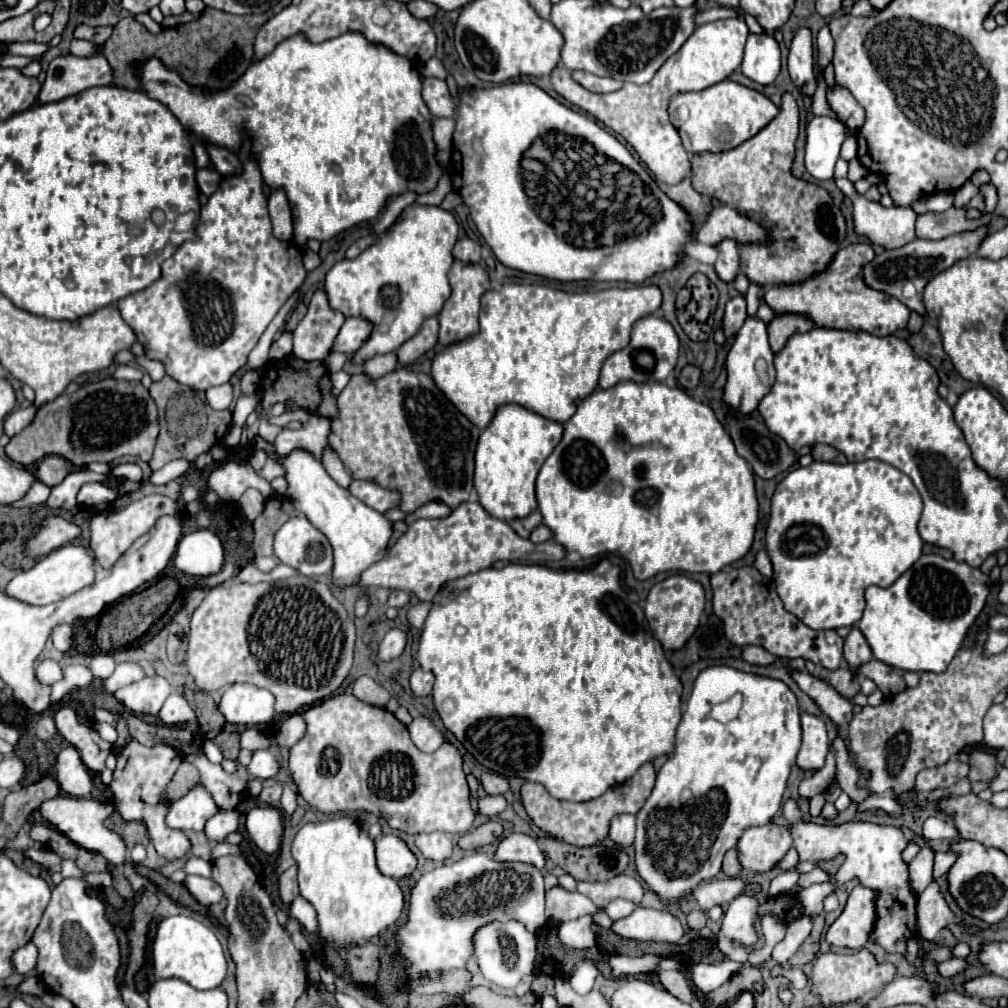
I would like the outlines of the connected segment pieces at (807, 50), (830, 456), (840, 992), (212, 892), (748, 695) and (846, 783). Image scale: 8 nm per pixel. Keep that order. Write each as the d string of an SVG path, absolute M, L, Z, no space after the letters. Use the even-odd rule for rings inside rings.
M807 27L795 31L789 47L789 75L797 89L807 95L813 95L817 87L815 69L813 69L813 33Z
M817 443L813 445L813 451L811 451L813 459L815 461L835 461L835 463L845 463L845 455L841 455L837 449L829 447L829 445L823 445L823 443Z
M867 949L857 951L855 955L837 955L837 953L825 953L817 955L813 961L813 991L819 993L823 1005L831 1003L845 1003L869 997L877 993L883 985L893 981L895 967L891 963L875 963L873 955Z
M187 875L183 885L201 905L211 905L211 903L217 903L217 901L223 899L221 887L215 885L211 879L197 877L197 875Z
M709 667L701 671L693 685L693 693L686 704L686 710L682 714L681 723L677 727L677 739L675 739L675 751L665 761L665 765L657 773L657 783L643 805L643 809L637 813L637 835L635 835L635 867L639 877L647 883L647 887L659 897L661 903L667 905L679 905L685 899L693 895L693 891L713 879L717 873L721 873L723 857L729 849L737 845L737 839L741 837L741 831L749 829L751 825L765 825L773 819L773 815L781 807L785 783L789 777L791 767L795 765L797 751L801 747L801 725L799 725L799 705L793 691L777 679L759 677L759 675L747 675L743 685L739 685L739 675L743 671L737 671L733 667ZM733 693L743 695L743 705L739 715L729 723L719 723L707 717L713 703L725 701ZM683 789L693 791L693 809L685 809L679 805L679 795ZM655 811L667 813L673 811L675 819L681 821L655 821ZM653 851L665 851L655 865L655 853Z
M835 739L833 743L835 747L835 757L837 757L837 783L841 785L841 789L855 801L863 801L865 797L869 797L869 793L861 787L857 787L857 779L859 779L859 773L855 769L855 761L851 759L851 753L849 749L845 747L843 739Z

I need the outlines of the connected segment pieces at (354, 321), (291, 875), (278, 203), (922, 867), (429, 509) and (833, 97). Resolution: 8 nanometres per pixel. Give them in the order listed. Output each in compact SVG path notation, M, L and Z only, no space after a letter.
M349 317L345 319L341 331L337 333L337 339L333 341L333 351L351 355L355 353L363 341L369 337L371 333L371 323L361 319L361 317Z
M291 865L279 877L279 895L281 895L281 901L285 905L289 905L299 895L299 887L297 887L297 865Z
M271 191L269 195L269 215L273 223L273 235L281 241L293 239L293 217L285 191Z
M925 845L919 855L909 863L909 881L915 895L921 895L933 881L933 849Z
M431 501L431 503L423 505L421 509L413 511L411 515L407 515L407 517L405 517L405 523L413 523L413 521L417 521L417 519L421 519L421 517L447 517L449 513L451 513L451 509L449 509L445 503Z
M833 87L831 93L827 93L827 99L831 103L831 107L837 111L839 119L853 131L857 133L863 123L865 123L865 109L855 101L855 97L843 89L843 87Z

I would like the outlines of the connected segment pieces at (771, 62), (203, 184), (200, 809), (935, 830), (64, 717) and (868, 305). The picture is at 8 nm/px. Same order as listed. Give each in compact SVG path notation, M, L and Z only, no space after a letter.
M751 33L741 63L743 75L761 85L771 85L779 75L779 67L781 67L781 53L777 41L771 35Z
M199 169L197 171L197 185L201 189L201 193L205 195L213 195L213 191L217 191L221 181L221 175L215 169Z
M195 787L181 799L171 803L169 815L165 815L165 825L171 829L181 829L187 836L187 831L197 831L205 835L205 821L217 811L211 795L203 787Z
M930 816L924 822L923 836L926 842L929 842L933 839L953 839L959 837L959 833L953 822Z
M63 707L55 713L55 725L57 725L59 735L65 737L73 747L77 747L83 763L91 771L105 769L105 759L107 759L109 751L113 749L113 745L103 741L91 725L79 723L79 719L71 707Z
M855 243L859 247L843 247L831 261L825 273L819 273L805 283L797 285L769 285L765 289L763 299L769 307L777 311L797 311L797 315L809 315L817 327L825 329L845 329L845 331L867 331L871 335L891 335L897 329L905 329L909 321L909 309L891 295L883 291L873 291L865 287L865 279L861 279L861 267L865 261L875 259L875 251L871 243Z

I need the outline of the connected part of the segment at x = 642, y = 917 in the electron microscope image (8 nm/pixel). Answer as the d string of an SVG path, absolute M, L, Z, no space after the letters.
M637 907L631 915L613 921L611 931L633 941L665 941L677 943L683 937L683 927L669 911Z

